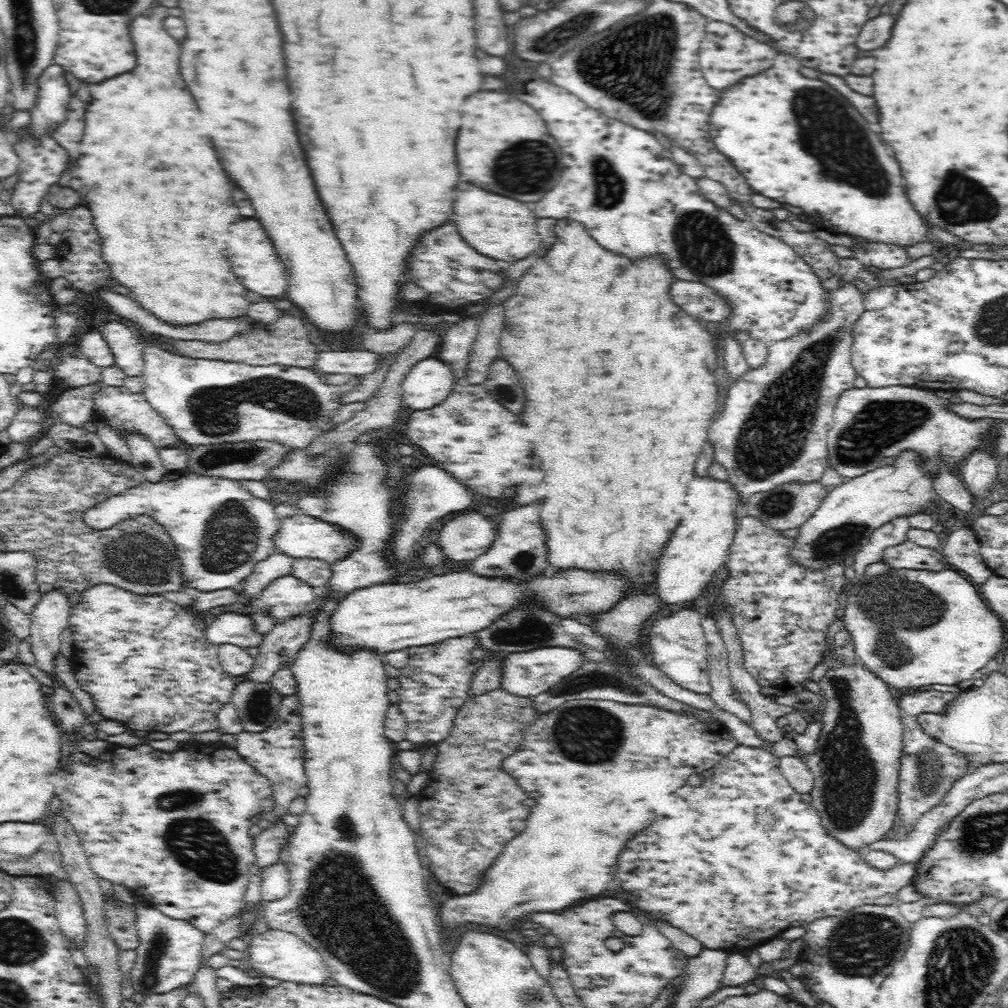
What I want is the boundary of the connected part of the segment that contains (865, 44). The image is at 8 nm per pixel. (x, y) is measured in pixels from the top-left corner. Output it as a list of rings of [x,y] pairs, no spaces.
[[[880,14],[876,18],[869,18],[860,28],[856,44],[858,48],[866,52],[880,48],[888,40],[896,19],[894,14]]]

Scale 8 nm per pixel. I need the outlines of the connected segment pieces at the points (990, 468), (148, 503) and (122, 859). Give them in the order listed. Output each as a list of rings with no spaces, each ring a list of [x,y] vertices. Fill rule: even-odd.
[[[978,450],[972,452],[959,467],[958,477],[973,498],[987,498],[998,474],[998,458]]]
[[[186,470],[168,471],[158,482],[145,480],[135,488],[128,488],[116,496],[99,502],[97,505],[81,512],[82,522],[94,530],[104,530],[136,515],[150,515],[168,531],[176,545],[176,551],[182,561],[182,576],[190,591],[211,591],[216,589],[232,589],[248,576],[251,566],[256,561],[264,560],[275,552],[271,544],[271,534],[277,531],[281,518],[274,512],[270,502],[256,498],[245,490],[239,480],[220,478],[220,476],[204,476]]]
[[[200,741],[196,742],[194,746],[190,746],[186,751],[180,750],[177,752],[162,752],[150,748],[147,744],[110,746],[101,756],[89,756],[84,754],[84,752],[74,750],[74,754],[70,756],[68,771],[70,774],[66,776],[66,788],[59,796],[62,804],[60,810],[79,836],[88,864],[98,878],[100,877],[109,880],[112,884],[121,884],[131,890],[136,890],[138,896],[148,896],[146,902],[164,916],[190,922],[190,926],[204,933],[222,924],[222,922],[226,922],[230,916],[234,916],[239,911],[243,903],[245,886],[253,875],[253,838],[249,833],[249,829],[253,825],[251,818],[258,816],[262,812],[271,811],[273,802],[271,801],[269,779],[256,774],[251,765],[244,763],[244,759],[238,756],[236,751],[220,749],[217,743],[200,744]]]

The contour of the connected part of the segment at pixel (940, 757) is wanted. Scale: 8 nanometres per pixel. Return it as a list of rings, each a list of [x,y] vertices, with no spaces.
[[[936,690],[917,691],[912,694],[897,694],[897,706],[900,709],[900,756],[897,760],[895,802],[896,824],[890,836],[901,837],[912,831],[919,824],[921,816],[930,812],[944,800],[949,788],[958,777],[969,768],[968,752],[961,752],[948,744],[943,744],[938,737],[930,735],[916,721],[916,716],[923,713],[943,714],[945,706],[958,698],[963,692],[937,692]]]

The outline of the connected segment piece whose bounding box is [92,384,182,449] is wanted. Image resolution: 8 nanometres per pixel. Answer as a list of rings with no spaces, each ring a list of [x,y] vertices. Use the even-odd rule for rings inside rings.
[[[124,384],[120,386],[100,385],[92,393],[93,421],[97,421],[121,438],[126,434],[137,434],[149,440],[156,448],[174,447],[182,445],[182,440],[174,431],[170,423],[160,415],[155,408],[146,400],[142,393],[131,392]]]

